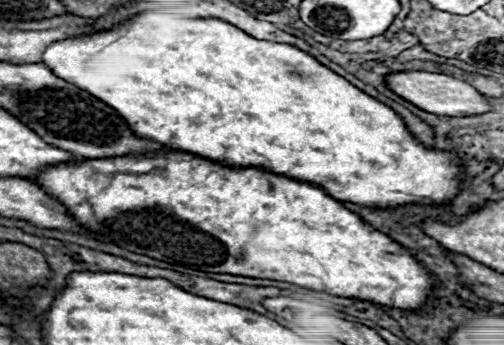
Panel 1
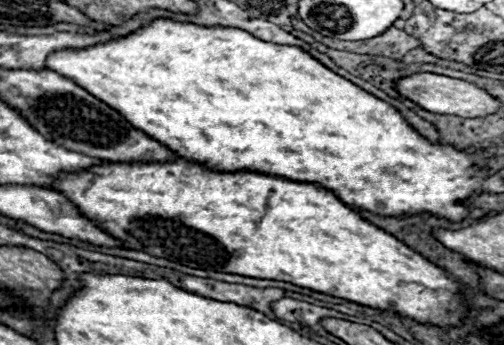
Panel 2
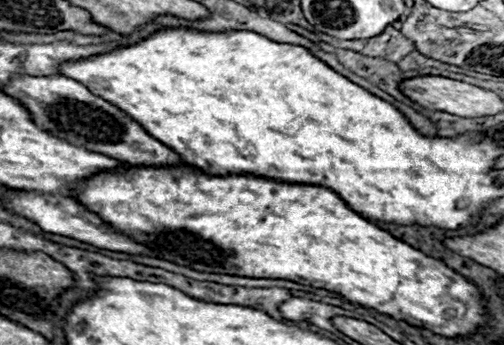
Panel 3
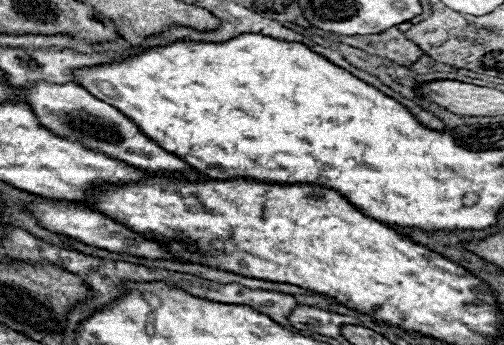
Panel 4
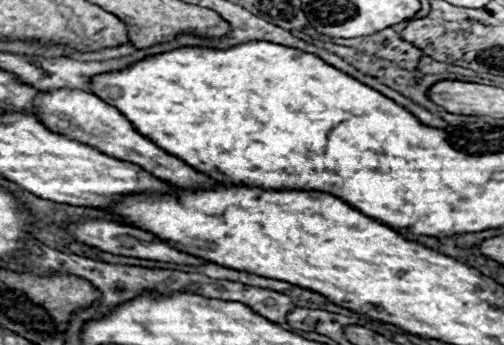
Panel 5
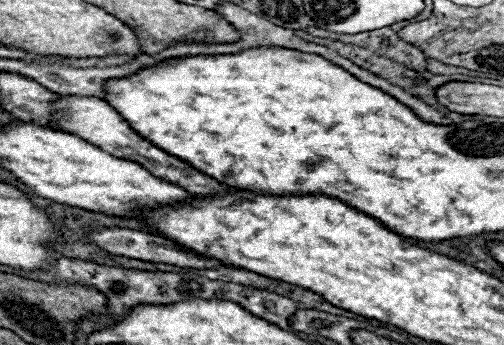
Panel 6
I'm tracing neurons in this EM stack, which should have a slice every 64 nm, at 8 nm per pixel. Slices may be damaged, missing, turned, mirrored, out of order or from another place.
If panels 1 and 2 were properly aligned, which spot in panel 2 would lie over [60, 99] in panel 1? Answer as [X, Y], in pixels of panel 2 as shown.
[60, 99]

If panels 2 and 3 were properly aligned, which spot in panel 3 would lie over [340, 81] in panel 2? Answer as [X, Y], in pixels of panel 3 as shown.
[341, 80]

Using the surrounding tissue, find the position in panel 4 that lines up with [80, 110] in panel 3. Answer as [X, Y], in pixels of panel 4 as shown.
[83, 113]

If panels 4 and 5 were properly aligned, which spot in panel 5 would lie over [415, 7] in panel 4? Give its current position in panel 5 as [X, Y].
[409, 5]

